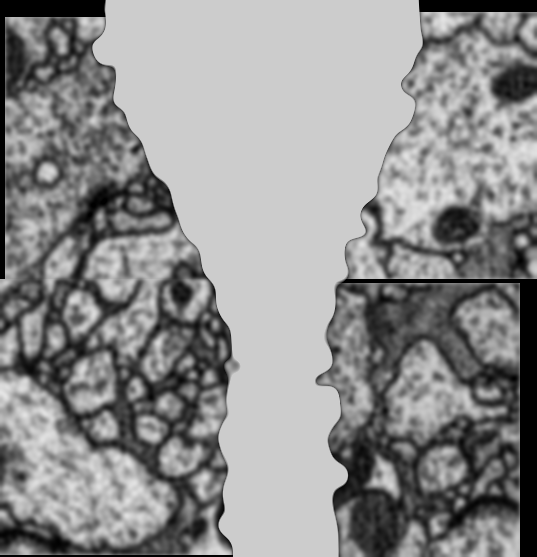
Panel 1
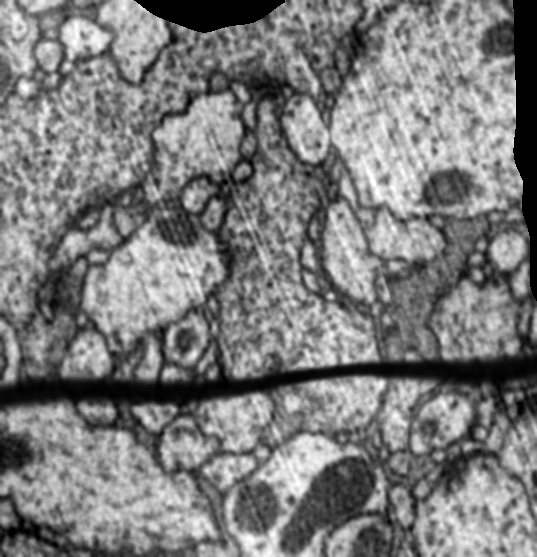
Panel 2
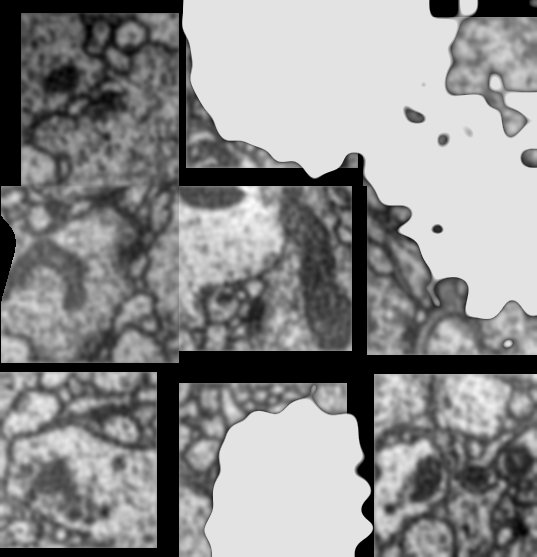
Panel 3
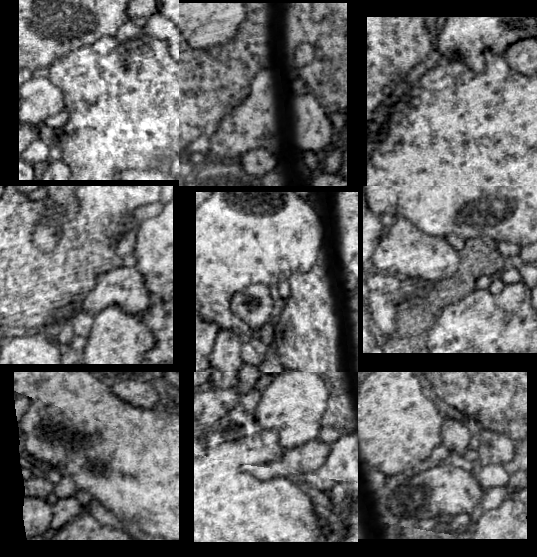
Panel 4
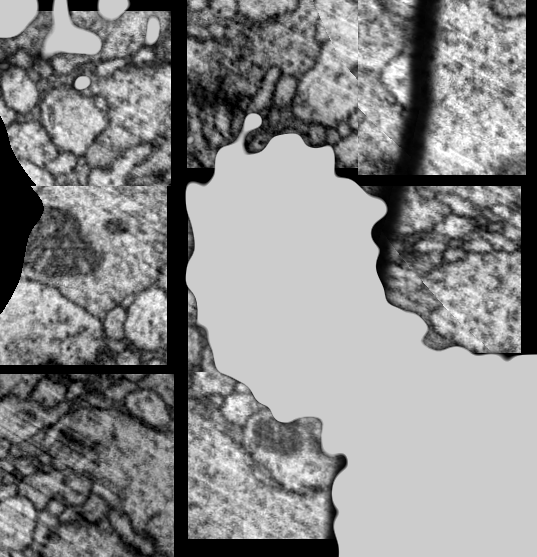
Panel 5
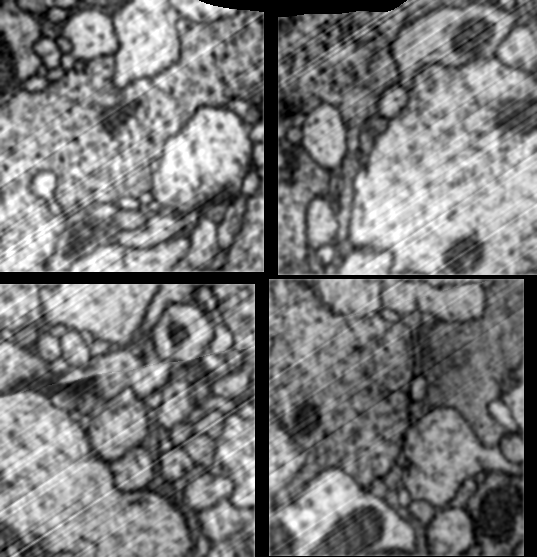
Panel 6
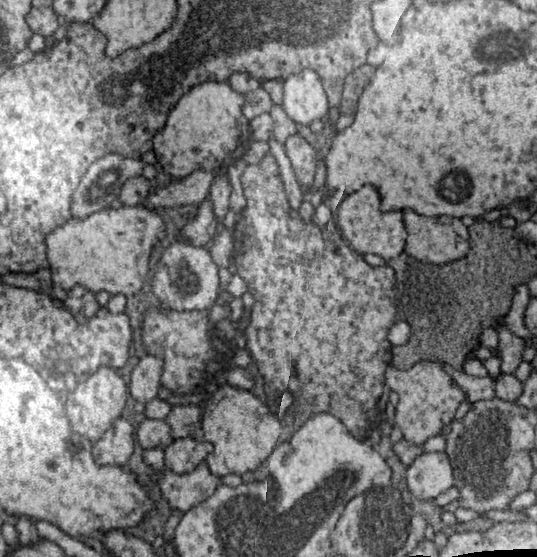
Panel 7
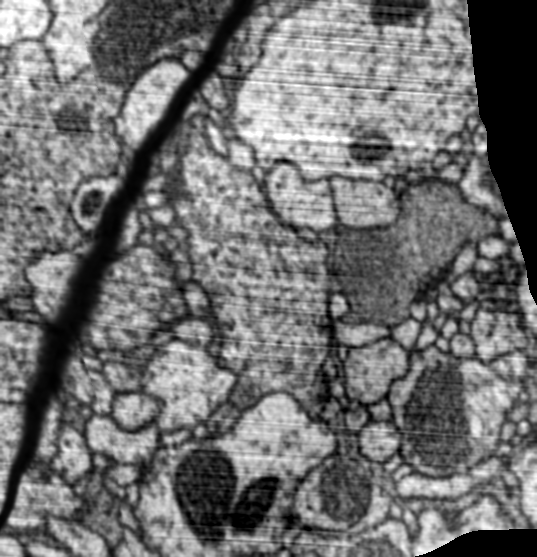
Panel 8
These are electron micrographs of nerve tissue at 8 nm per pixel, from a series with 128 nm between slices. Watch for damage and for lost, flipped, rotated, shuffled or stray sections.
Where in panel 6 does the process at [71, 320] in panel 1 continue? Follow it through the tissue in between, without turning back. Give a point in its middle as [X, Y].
[75, 351]

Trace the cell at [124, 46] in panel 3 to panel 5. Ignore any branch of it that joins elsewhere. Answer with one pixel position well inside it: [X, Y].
[224, 7]

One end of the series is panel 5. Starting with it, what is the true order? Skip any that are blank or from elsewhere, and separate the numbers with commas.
5, 3, 4, 2, 1, 6, 7, 8

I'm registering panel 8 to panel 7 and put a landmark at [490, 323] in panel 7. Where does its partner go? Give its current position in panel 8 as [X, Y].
[431, 281]

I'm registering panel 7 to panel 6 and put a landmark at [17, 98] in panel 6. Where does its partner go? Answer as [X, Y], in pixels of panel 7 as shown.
[18, 68]

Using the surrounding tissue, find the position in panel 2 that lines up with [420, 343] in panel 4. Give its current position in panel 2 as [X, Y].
[416, 324]

